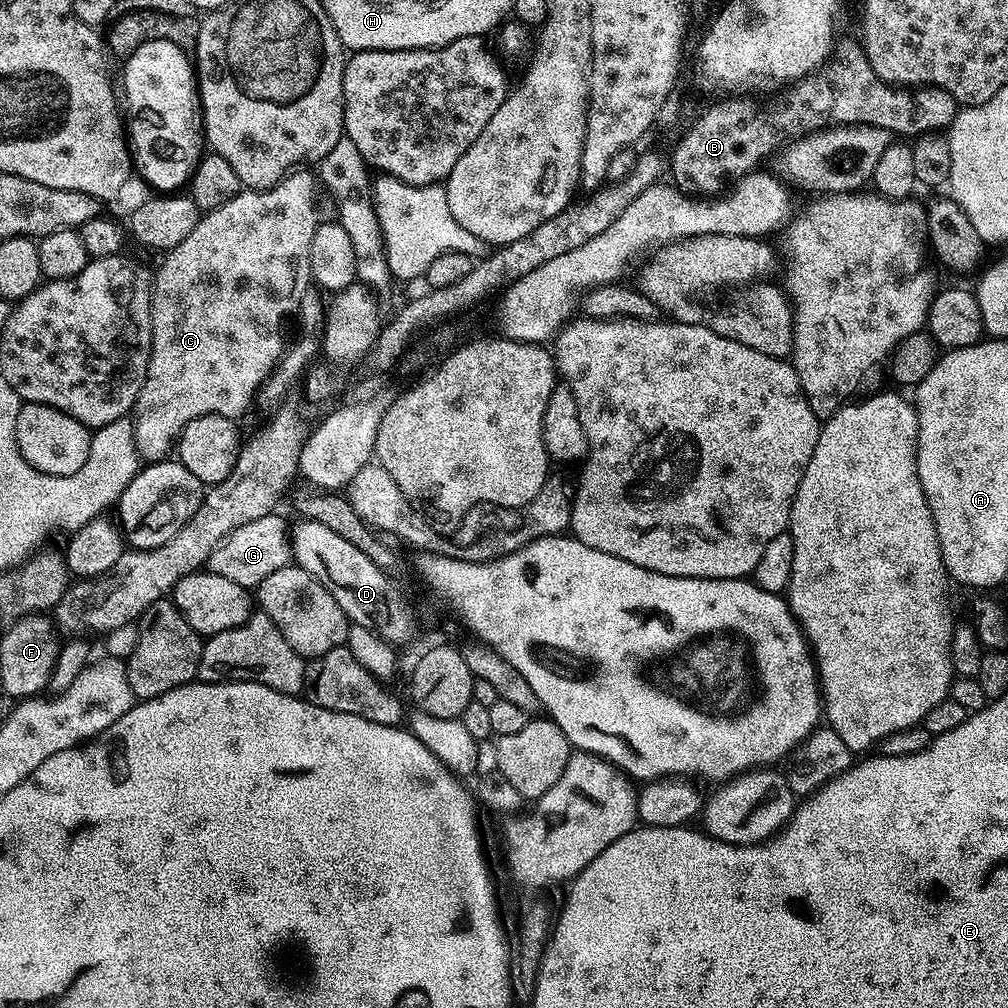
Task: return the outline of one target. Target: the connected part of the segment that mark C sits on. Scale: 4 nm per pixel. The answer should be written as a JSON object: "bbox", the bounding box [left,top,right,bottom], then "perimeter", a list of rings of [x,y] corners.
{"bbox":[132,170,318,462],"perimeter":[[[293,170],[282,177],[274,187],[259,190],[241,190],[226,206],[218,206],[213,212],[205,212],[200,220],[174,246],[169,252],[163,253],[160,269],[155,269],[152,282],[152,353],[148,359],[148,377],[142,386],[142,390],[136,399],[134,409],[134,423],[132,429],[136,438],[136,451],[140,454],[141,461],[159,462],[173,451],[174,441],[179,437],[187,424],[194,418],[202,418],[211,412],[221,414],[237,414],[253,407],[256,391],[262,386],[266,377],[276,369],[282,353],[285,351],[286,343],[280,337],[280,323],[284,315],[295,313],[296,308],[302,302],[302,294],[310,286],[310,246],[314,239],[314,232],[318,223],[316,217],[316,188],[318,190],[318,176],[315,171],[300,172],[304,170]]]}

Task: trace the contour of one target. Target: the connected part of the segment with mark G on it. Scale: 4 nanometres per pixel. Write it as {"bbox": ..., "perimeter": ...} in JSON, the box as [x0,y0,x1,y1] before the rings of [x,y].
{"bbox":[207,514,292,590],"perimeter":[[[280,514],[263,516],[254,522],[246,522],[246,526],[238,526],[225,540],[213,550],[208,559],[207,571],[222,574],[222,578],[230,578],[230,582],[238,582],[238,586],[254,590],[274,570],[289,567],[292,555],[292,538],[290,524]]]}

